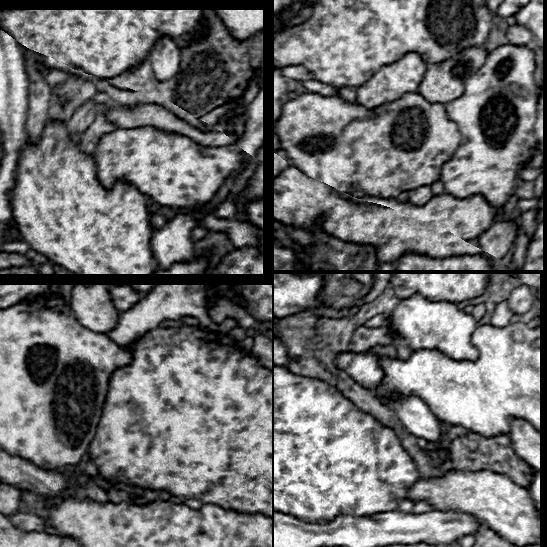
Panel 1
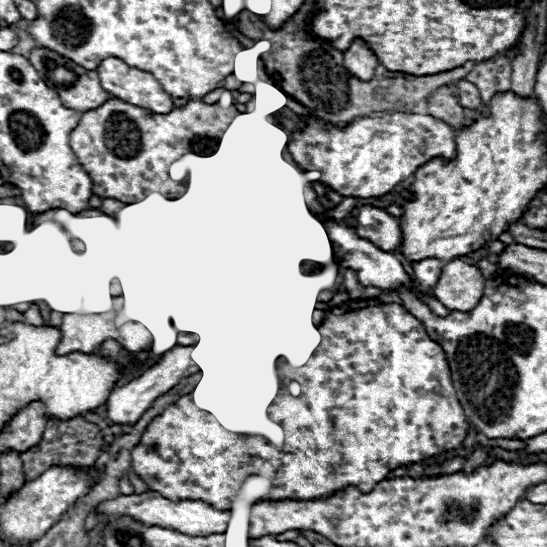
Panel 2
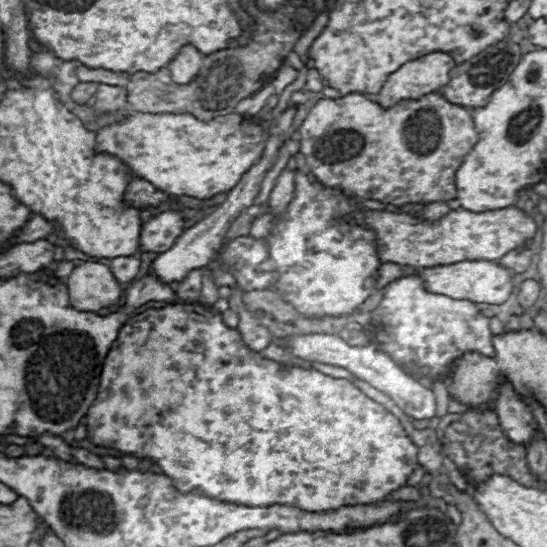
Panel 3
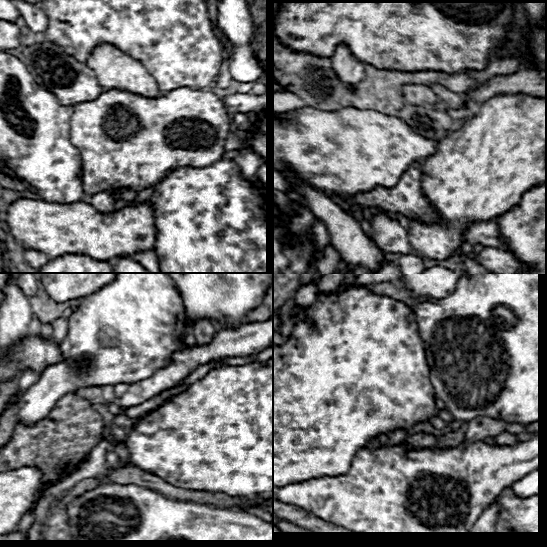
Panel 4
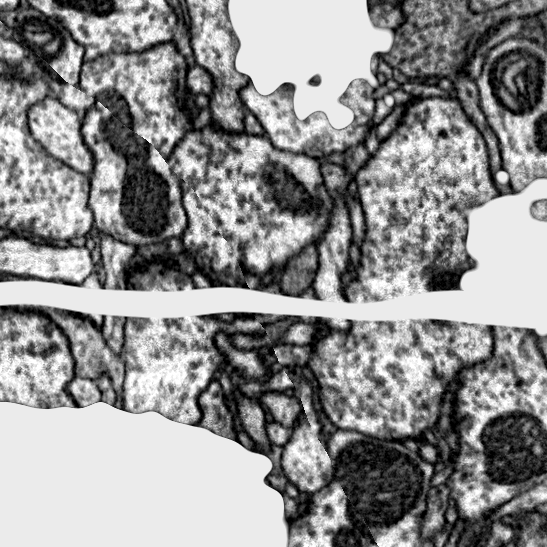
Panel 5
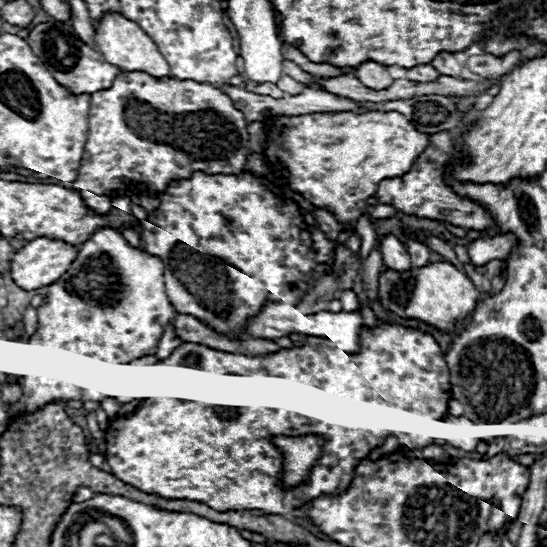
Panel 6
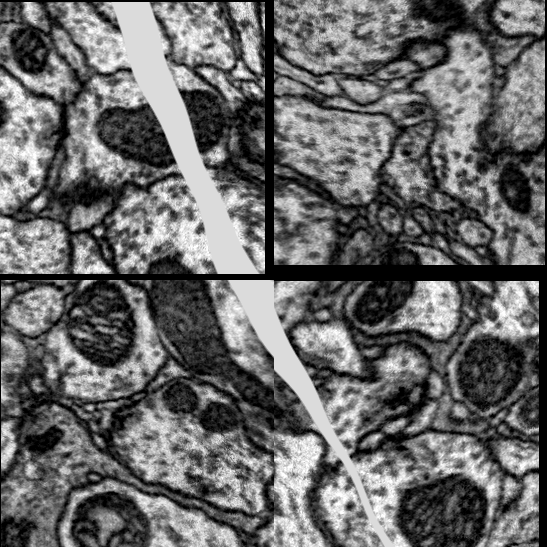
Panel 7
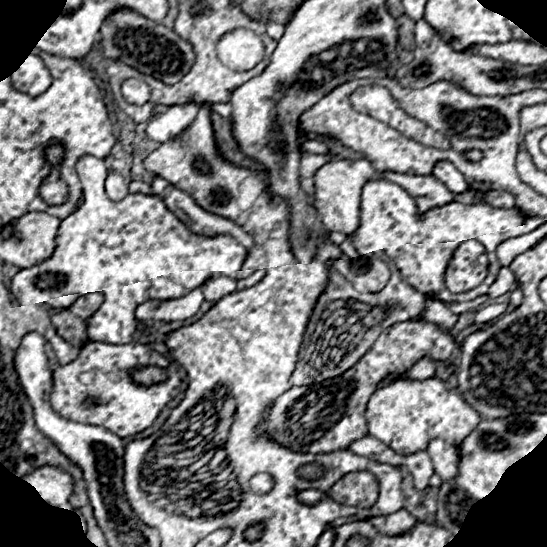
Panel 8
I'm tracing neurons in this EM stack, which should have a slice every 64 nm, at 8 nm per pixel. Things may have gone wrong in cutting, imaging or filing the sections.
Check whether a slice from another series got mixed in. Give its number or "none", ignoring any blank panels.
8

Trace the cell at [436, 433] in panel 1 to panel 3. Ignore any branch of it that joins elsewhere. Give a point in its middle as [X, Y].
[368, 363]

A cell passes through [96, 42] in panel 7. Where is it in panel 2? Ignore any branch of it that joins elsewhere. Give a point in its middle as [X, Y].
[122, 83]

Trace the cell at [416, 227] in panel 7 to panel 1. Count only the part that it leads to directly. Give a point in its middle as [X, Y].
[122, 297]

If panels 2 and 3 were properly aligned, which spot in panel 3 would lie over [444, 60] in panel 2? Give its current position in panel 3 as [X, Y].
[102, 60]

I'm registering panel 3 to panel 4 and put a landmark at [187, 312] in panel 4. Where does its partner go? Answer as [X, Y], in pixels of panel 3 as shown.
[366, 319]

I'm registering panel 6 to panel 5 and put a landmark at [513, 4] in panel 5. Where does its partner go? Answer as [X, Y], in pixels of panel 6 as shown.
[25, 543]

